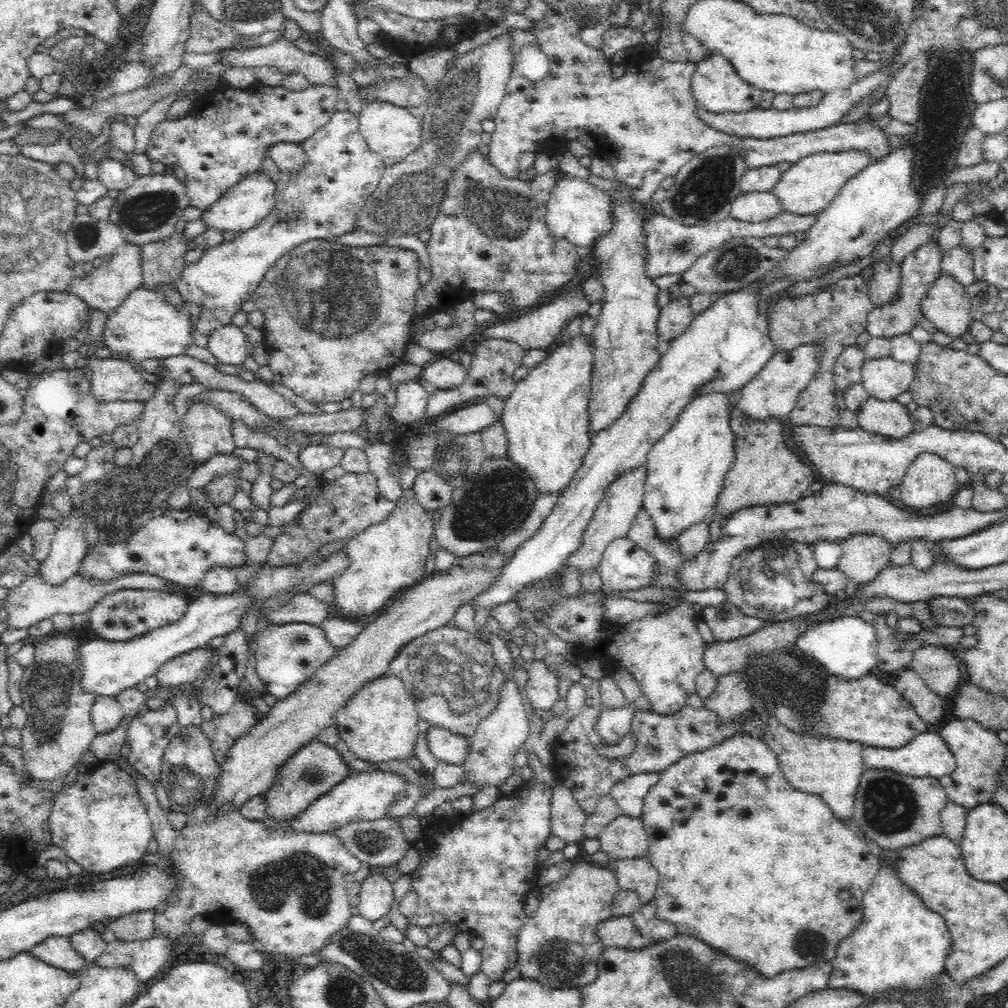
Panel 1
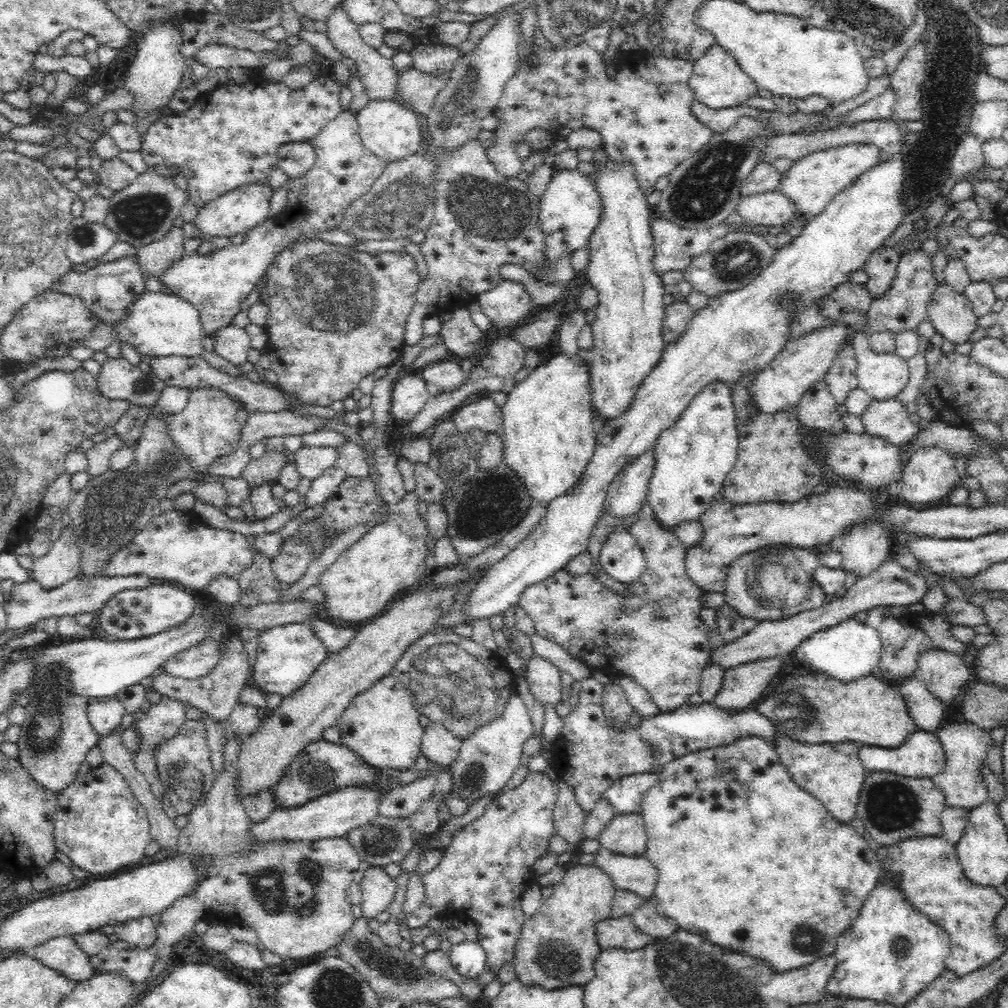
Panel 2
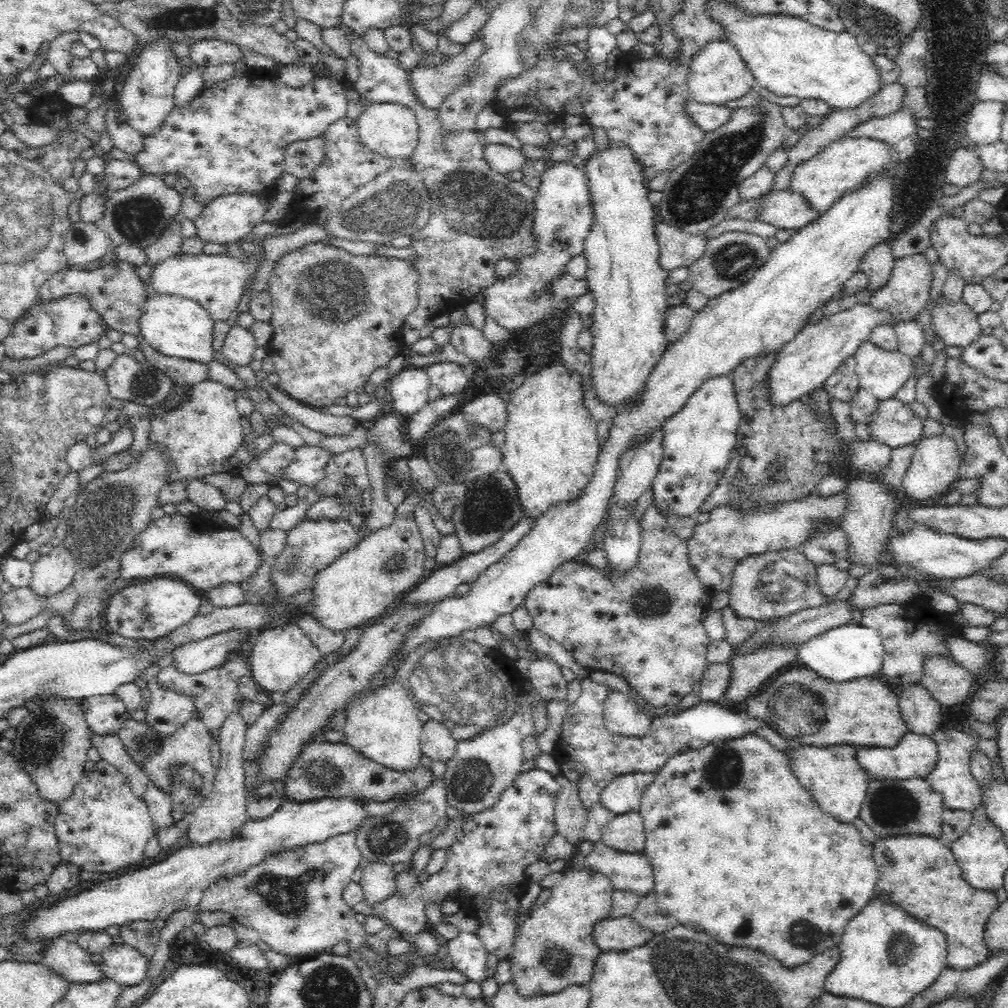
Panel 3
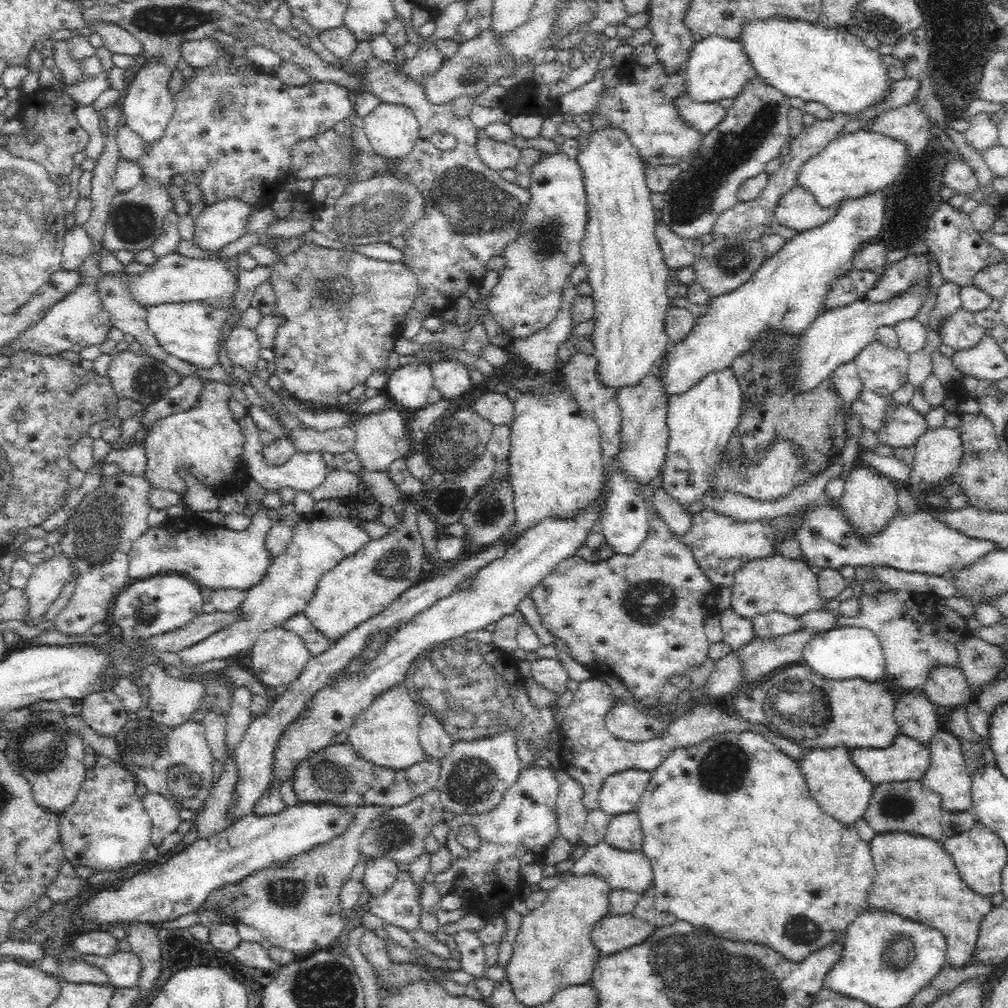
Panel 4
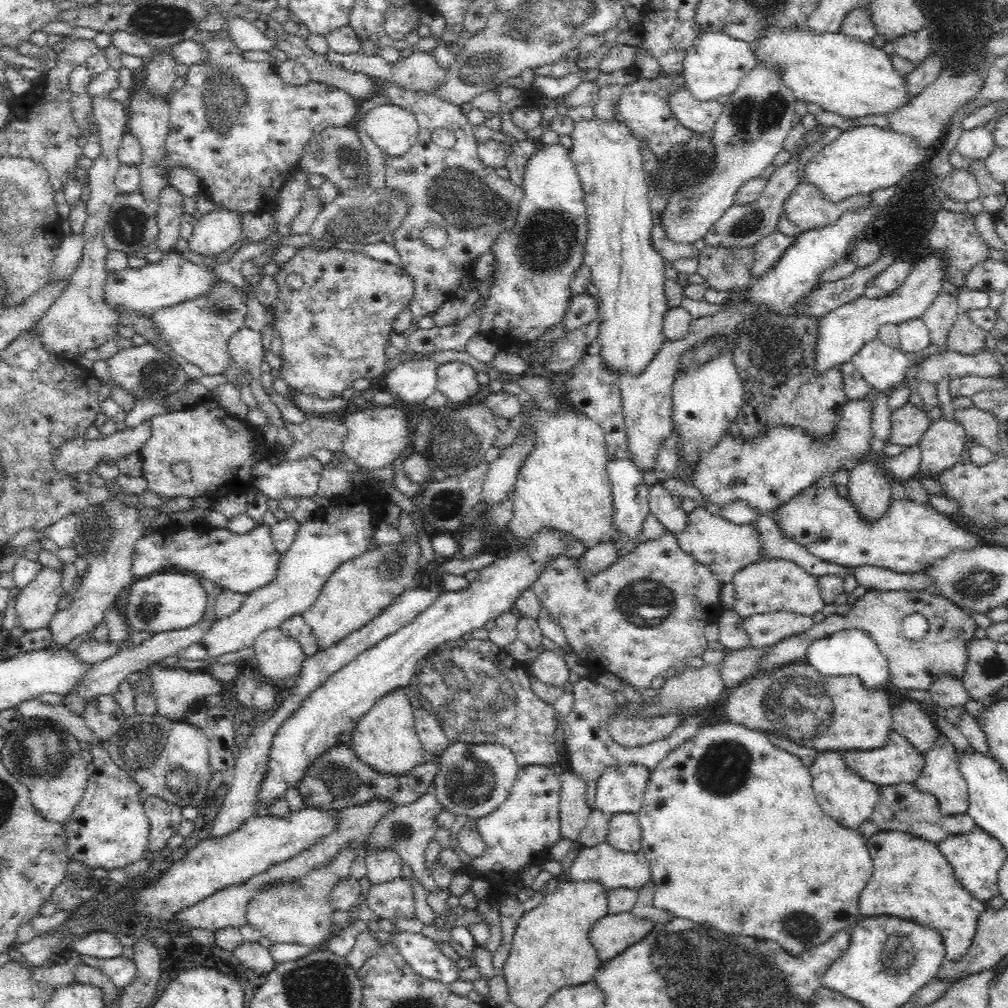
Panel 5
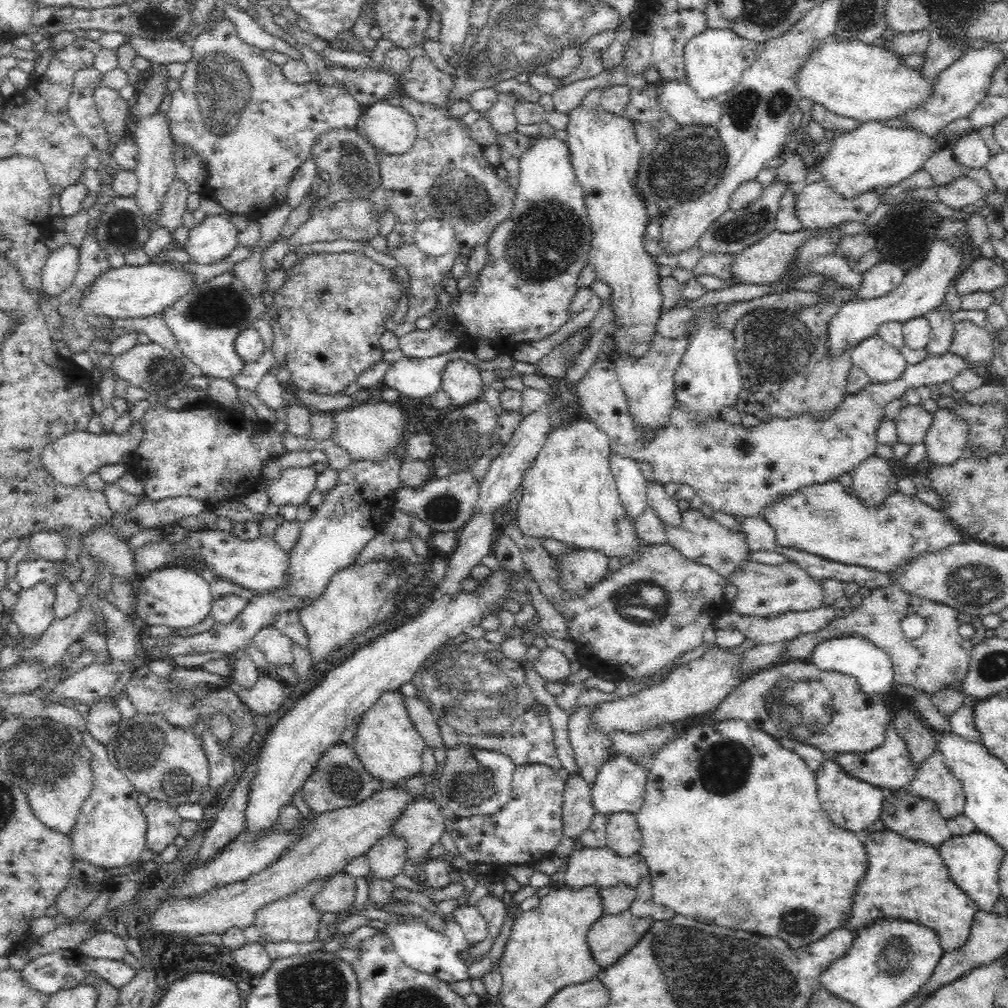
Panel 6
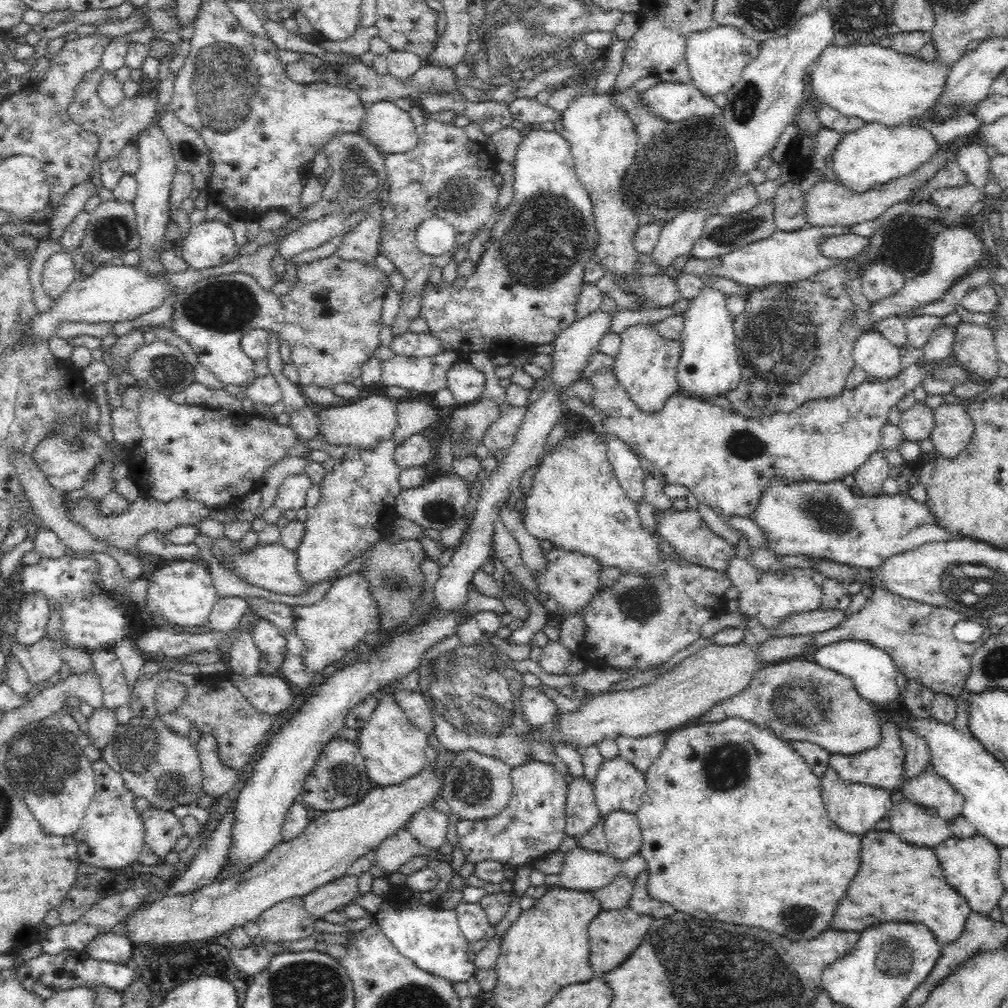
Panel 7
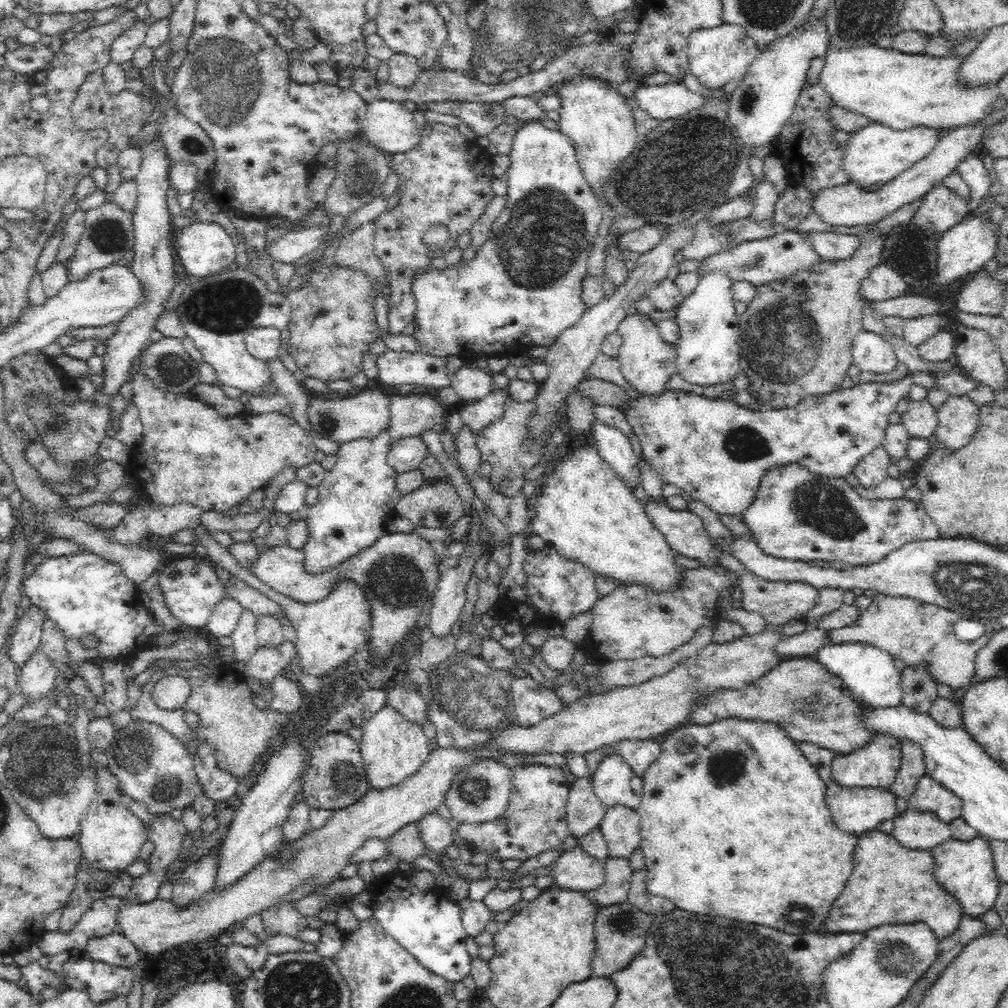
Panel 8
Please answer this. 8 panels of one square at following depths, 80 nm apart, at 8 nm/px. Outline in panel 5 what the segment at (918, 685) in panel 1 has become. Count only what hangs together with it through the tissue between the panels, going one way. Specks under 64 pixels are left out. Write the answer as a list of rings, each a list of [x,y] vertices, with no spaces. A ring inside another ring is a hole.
[[[906,699],[902,704],[892,708],[892,730],[901,734],[921,756],[932,750],[940,735],[928,710],[917,701]]]

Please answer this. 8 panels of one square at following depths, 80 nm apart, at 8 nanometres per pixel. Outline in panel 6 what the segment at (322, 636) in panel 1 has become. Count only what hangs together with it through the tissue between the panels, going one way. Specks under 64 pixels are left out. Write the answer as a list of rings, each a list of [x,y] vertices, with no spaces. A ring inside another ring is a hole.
[[[273,625],[258,630],[258,634],[252,640],[252,645],[264,654],[268,664],[273,668],[292,664],[292,644],[292,640],[281,634]]]

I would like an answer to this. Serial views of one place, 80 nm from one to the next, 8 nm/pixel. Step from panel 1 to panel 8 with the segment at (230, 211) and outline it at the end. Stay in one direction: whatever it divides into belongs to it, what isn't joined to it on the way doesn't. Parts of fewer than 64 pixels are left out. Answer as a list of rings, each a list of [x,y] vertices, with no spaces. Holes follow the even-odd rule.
[[[196,222],[188,228],[181,228],[176,236],[176,254],[180,258],[185,273],[193,278],[204,278],[208,274],[216,274],[226,269],[232,270],[236,261],[235,243],[222,226],[211,222]]]

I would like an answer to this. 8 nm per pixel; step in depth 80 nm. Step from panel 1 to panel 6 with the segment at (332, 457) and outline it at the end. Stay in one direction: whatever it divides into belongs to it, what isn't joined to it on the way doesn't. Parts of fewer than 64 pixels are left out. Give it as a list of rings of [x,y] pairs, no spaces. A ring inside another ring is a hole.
[[[311,464],[306,468],[286,468],[282,476],[270,486],[269,502],[278,507],[304,505],[315,489],[316,479]]]

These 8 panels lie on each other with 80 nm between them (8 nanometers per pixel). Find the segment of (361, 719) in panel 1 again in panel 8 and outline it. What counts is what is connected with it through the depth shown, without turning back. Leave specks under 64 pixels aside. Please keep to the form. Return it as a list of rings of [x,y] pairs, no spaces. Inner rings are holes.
[[[386,707],[374,714],[362,726],[359,742],[362,751],[362,762],[367,780],[373,789],[386,790],[400,784],[405,778],[416,774],[416,771],[428,760],[428,737],[419,724],[410,723],[402,714]]]

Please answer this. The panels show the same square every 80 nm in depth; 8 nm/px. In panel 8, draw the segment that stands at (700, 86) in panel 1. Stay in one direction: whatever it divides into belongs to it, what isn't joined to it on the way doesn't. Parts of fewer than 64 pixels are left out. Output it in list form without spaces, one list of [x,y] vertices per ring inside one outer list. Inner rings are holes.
[[[724,24],[709,29],[693,30],[688,37],[686,56],[689,58],[689,69],[696,76],[700,85],[713,90],[733,85],[745,76],[749,65],[759,56],[757,44],[748,35],[743,26]]]

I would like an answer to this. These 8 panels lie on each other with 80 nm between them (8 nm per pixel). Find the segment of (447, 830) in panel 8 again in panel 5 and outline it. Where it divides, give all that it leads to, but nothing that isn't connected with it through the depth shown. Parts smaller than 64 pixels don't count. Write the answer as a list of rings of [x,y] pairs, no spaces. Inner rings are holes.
[[[426,793],[416,800],[416,802],[400,805],[394,808],[390,814],[386,814],[383,820],[378,822],[378,826],[374,828],[373,838],[366,844],[368,847],[392,847],[400,854],[400,859],[413,870],[416,880],[420,880],[422,886],[428,892],[434,892],[437,889],[435,880],[428,873],[426,862],[424,861],[424,850],[436,836],[438,825],[436,825],[436,816],[440,814],[442,806],[437,801],[434,793]]]

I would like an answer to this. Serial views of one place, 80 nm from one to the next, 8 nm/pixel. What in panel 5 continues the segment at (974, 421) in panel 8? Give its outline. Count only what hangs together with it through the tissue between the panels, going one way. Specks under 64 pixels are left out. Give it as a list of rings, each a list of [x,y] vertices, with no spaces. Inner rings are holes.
[[[940,415],[920,438],[920,474],[933,478],[943,470],[951,469],[959,460],[965,447],[964,427],[955,420]]]

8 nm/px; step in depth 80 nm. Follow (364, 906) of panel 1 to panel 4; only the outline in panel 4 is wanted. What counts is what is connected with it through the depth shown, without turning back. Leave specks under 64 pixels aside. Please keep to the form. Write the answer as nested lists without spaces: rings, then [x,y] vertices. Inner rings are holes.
[[[388,857],[367,858],[362,880],[371,895],[390,888],[398,876],[397,862]]]

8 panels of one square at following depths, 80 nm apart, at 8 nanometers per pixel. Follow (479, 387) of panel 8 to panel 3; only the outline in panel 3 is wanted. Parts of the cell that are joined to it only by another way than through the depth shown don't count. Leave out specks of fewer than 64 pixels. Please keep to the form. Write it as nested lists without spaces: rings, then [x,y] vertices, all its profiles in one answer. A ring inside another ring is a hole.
[[[442,362],[432,364],[428,368],[424,368],[430,379],[430,384],[436,386],[442,391],[442,395],[450,396],[460,393],[466,388],[468,379],[464,375],[462,366],[452,362]]]

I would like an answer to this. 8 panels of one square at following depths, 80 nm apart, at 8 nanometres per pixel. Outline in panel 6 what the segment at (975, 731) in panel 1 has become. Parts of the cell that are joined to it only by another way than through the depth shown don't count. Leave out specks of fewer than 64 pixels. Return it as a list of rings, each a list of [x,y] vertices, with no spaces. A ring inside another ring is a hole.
[[[935,751],[930,758],[926,758],[914,778],[903,789],[910,796],[935,804],[944,819],[963,814],[963,787],[947,773],[943,758]]]

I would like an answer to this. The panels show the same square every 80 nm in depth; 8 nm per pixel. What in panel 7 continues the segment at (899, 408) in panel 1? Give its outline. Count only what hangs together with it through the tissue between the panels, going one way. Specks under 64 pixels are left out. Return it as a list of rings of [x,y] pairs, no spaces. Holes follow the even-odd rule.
[[[915,401],[901,413],[898,427],[904,433],[904,440],[921,441],[930,439],[934,430],[934,411],[925,401]]]

